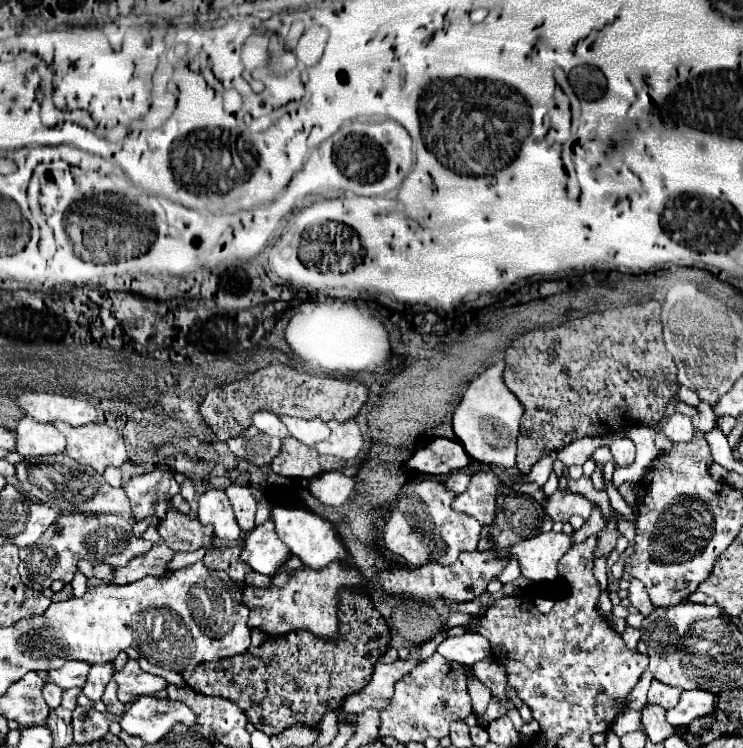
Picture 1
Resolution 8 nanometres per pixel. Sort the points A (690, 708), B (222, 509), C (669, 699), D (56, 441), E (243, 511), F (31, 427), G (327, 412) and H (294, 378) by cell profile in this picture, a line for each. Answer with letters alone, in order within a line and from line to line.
A
B
C
D F
E
G H

